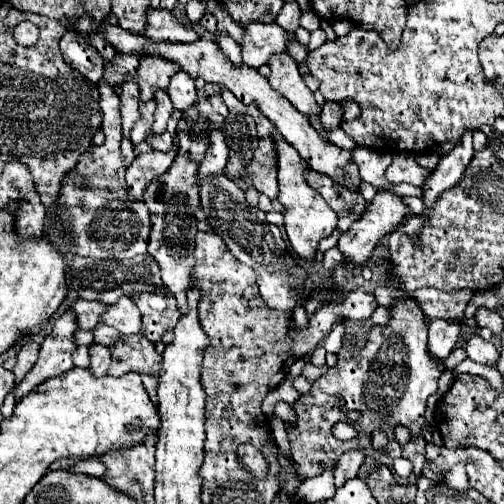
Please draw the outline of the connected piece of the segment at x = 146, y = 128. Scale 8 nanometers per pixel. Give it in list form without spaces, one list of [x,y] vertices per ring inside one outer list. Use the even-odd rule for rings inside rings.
[[[151,100],[149,104],[141,104],[139,106],[139,120],[135,122],[133,130],[131,130],[131,142],[137,146],[139,142],[143,142],[149,132],[151,132],[151,126],[153,126],[153,112],[155,112],[155,102]]]

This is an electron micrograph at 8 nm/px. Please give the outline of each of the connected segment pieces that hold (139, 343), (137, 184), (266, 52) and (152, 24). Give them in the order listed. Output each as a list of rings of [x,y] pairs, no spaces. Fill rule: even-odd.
[[[143,334],[141,336],[121,336],[119,342],[113,346],[113,368],[109,368],[107,374],[111,376],[123,376],[127,372],[139,372],[141,380],[147,388],[147,394],[157,404],[157,380],[159,380],[159,368],[161,354],[155,352],[153,342],[149,342]]]
[[[175,148],[173,152],[167,152],[167,154],[153,150],[153,152],[147,152],[147,154],[139,154],[139,156],[133,160],[133,164],[127,168],[127,186],[129,186],[129,200],[131,200],[131,202],[141,202],[141,200],[143,200],[143,194],[145,194],[147,186],[171,166],[171,162],[173,162],[173,158],[175,158],[175,152],[177,152],[177,148]]]
[[[247,24],[243,42],[243,62],[259,68],[269,62],[273,54],[287,52],[287,46],[295,40],[277,24]]]
[[[149,8],[149,32],[145,32],[145,36],[149,36],[151,40],[169,40],[169,42],[195,42],[199,40],[199,30],[193,24],[183,24],[179,22],[169,10],[155,10]]]

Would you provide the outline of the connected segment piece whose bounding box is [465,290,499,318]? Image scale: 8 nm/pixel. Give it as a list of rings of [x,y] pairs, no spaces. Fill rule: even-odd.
[[[493,290],[477,292],[477,294],[469,300],[469,304],[467,304],[467,308],[465,308],[465,318],[473,318],[473,312],[475,312],[479,306],[485,306],[485,308],[489,308],[489,310],[497,310],[497,308],[499,308],[499,298],[495,296]]]

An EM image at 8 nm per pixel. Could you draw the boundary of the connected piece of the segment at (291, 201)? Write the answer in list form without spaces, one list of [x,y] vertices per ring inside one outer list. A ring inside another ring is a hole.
[[[241,106],[241,110],[245,110],[247,114],[253,116],[255,124],[257,124],[257,134],[259,138],[271,136],[275,150],[277,150],[277,180],[279,180],[279,196],[277,200],[285,206],[285,230],[289,236],[289,242],[293,246],[293,250],[297,252],[297,256],[305,258],[305,260],[313,260],[315,252],[317,252],[317,244],[321,238],[329,236],[335,230],[337,224],[337,216],[333,214],[333,210],[329,206],[325,206],[325,200],[319,196],[319,192],[315,192],[309,184],[307,184],[307,174],[311,172],[309,164],[299,156],[299,152],[281,138],[281,134],[277,134],[277,130],[273,128],[273,124],[269,124],[269,120],[265,120],[265,116],[261,116],[261,112],[257,112],[257,108],[249,108],[249,106]]]

